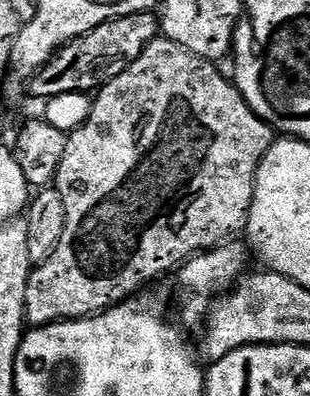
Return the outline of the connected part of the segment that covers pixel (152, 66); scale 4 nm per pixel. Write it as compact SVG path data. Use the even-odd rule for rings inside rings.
M159 36L144 48L144 52L120 76L106 83L97 91L90 104L90 115L80 128L69 131L64 148L64 156L60 160L58 175L53 185L60 192L66 209L66 227L52 252L45 262L35 265L30 272L28 292L26 293L26 321L31 327L47 326L53 322L65 322L76 318L88 318L102 313L119 302L133 298L145 282L166 274L169 270L177 271L179 267L190 261L195 254L212 250L223 245L227 240L241 235L250 219L250 209L254 199L256 172L268 152L268 148L276 140L275 131L244 100L234 82L224 80L220 76L217 65L205 58L198 58L183 46L177 46L165 36Z

